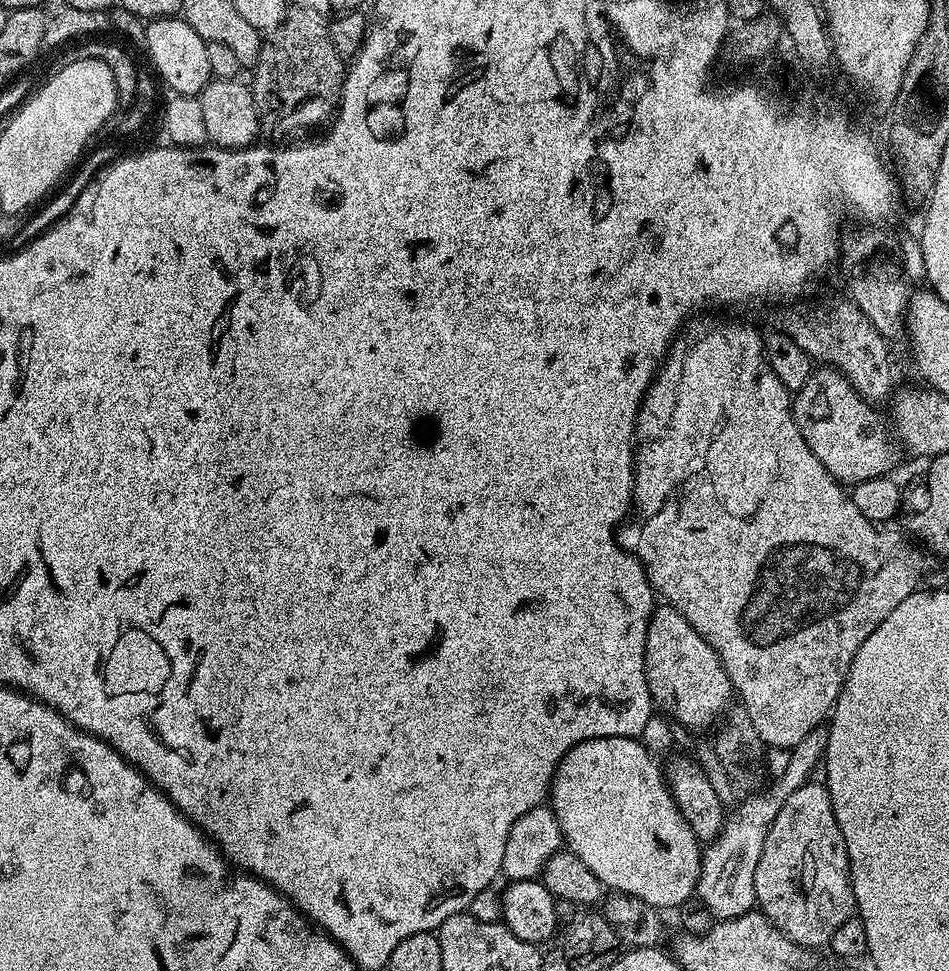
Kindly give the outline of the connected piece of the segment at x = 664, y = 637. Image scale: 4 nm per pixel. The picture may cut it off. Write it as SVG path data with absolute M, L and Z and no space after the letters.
M666 603L652 609L644 657L646 682L650 686L653 705L676 724L708 728L712 723L715 725L733 703L732 683L710 642L706 642L706 638L702 638L702 634L698 634L682 614L678 614L678 610Z

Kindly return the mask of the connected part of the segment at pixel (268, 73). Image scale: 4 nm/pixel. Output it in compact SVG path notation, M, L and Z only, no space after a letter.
M293 7L291 11L287 13L284 20L281 21L272 31L267 33L266 39L261 43L260 53L256 56L256 62L251 69L252 80L250 79L250 87L254 94L254 102L257 104L260 110L263 123L272 127L272 132L276 136L292 136L288 138L300 138L303 132L308 132L311 128L316 128L319 124L327 125L329 121L335 117L337 107L340 103L340 92L344 88L344 73L346 71L345 61L341 60L338 50L334 50L334 42L332 36L328 33L329 21L325 19L321 13L314 12L312 10L306 10L305 8Z

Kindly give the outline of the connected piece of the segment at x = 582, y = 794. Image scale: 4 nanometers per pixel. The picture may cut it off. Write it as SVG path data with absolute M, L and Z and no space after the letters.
M603 736L578 742L556 767L550 807L560 823L567 851L582 858L605 889L638 898L657 910L676 910L696 896L702 844L676 808L665 773L660 773L656 762L657 757L639 739L630 736Z

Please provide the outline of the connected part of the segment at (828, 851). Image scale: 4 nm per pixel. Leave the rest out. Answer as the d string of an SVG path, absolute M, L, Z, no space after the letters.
M823 783L802 785L779 810L754 870L754 890L759 911L801 948L820 950L831 945L834 930L853 919L856 899L846 842Z

